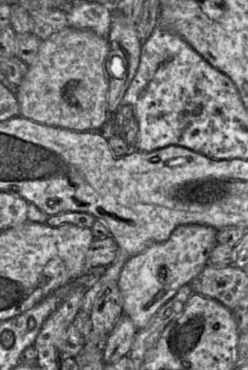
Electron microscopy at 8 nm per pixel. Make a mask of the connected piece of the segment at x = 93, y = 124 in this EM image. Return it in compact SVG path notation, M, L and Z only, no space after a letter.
M70 26L41 41L38 54L17 87L20 115L34 122L78 132L100 131L109 120L108 38Z

